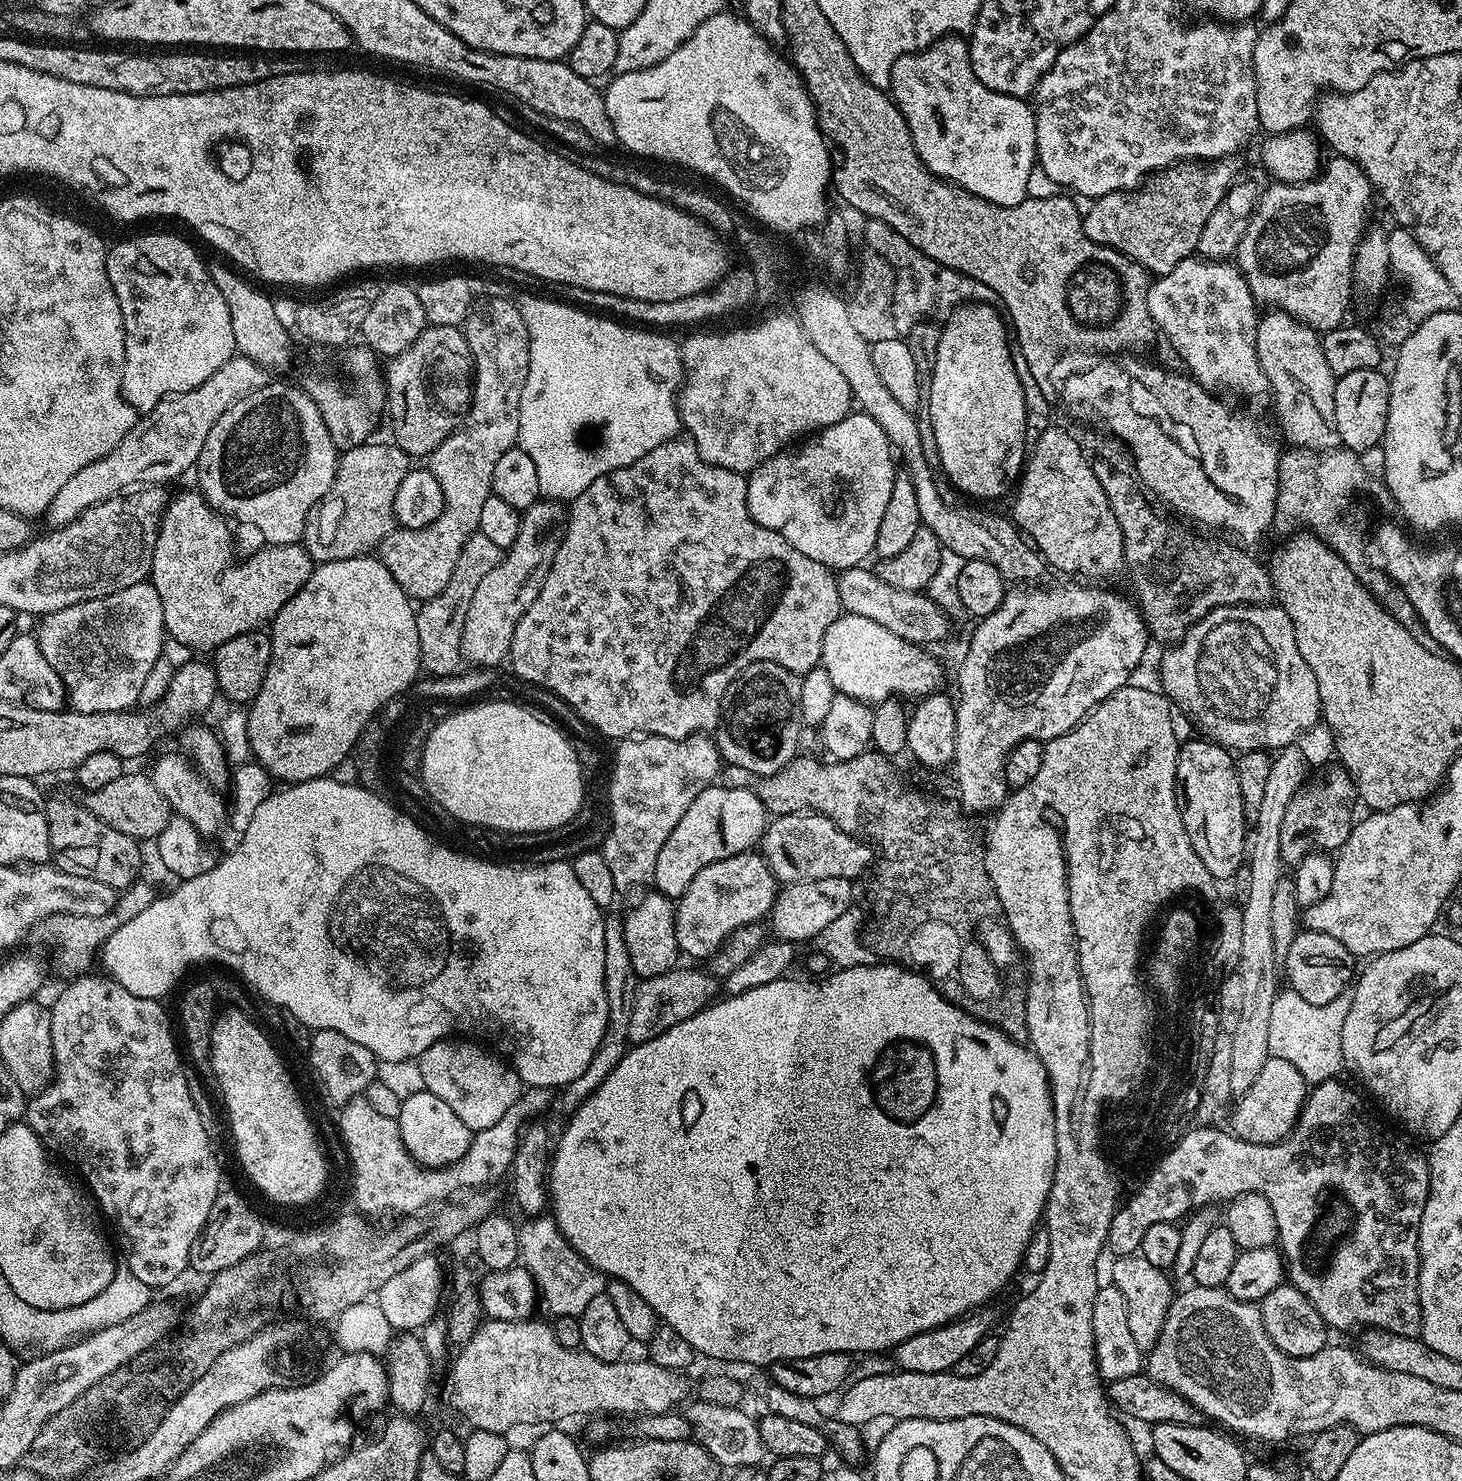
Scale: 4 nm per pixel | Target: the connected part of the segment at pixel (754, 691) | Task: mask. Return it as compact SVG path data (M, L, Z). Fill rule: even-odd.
M759 660L730 682L720 703L720 722L714 729L716 749L725 765L742 766L752 777L769 776L798 754L802 718L802 682L778 662Z

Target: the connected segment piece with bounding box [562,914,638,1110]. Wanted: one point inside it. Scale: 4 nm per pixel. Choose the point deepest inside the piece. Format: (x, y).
(620, 979)

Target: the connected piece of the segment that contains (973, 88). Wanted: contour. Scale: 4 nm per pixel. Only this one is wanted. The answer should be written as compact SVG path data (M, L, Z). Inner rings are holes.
M963 35L943 36L922 52L898 58L890 74L890 95L906 122L918 158L935 176L1003 208L1013 208L1029 199L1027 182L1032 168L1038 164L1033 105L1027 99L996 92L978 82L978 74L970 66L968 40Z

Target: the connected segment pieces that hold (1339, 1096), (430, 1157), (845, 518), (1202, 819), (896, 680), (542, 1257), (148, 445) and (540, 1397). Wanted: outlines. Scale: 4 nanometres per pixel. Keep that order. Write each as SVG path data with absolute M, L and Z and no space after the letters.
M1343 1079L1327 1080L1315 1085L1304 1100L1304 1106L1297 1118L1296 1125L1288 1136L1278 1142L1259 1145L1258 1142L1244 1141L1231 1131L1216 1128L1217 1126L1192 1126L1180 1137L1180 1141L1165 1152L1152 1165L1152 1172L1144 1180L1144 1185L1128 1199L1114 1214L1108 1231L1107 1251L1113 1257L1134 1256L1140 1251L1140 1243L1150 1226L1158 1226L1158 1222L1180 1222L1193 1210L1205 1206L1220 1206L1229 1200L1238 1198L1247 1192L1262 1194L1266 1202L1274 1209L1274 1219L1278 1222L1278 1247L1286 1261L1286 1276L1295 1288L1302 1290L1306 1298L1322 1314L1324 1323L1329 1329L1348 1332L1355 1324L1364 1324L1365 1329L1382 1328L1386 1332L1393 1332L1399 1336L1420 1336L1420 1299L1418 1298L1418 1274L1420 1273L1420 1247L1418 1246L1418 1226L1422 1222L1422 1210L1426 1210L1426 1198L1430 1190L1430 1174L1428 1173L1428 1157L1423 1151L1419 1152L1412 1144L1407 1144L1400 1136L1395 1136L1380 1120L1375 1120L1368 1113L1364 1100L1352 1088L1343 1084Z
M422 1091L410 1094L410 1098L402 1100L400 1111L400 1133L406 1150L423 1168L445 1168L447 1164L458 1162L466 1150L470 1150L470 1142L474 1135L472 1129L438 1098L438 1094Z
M853 411L846 418L842 418L842 422L834 422L834 426L820 429L819 432L809 435L803 442L776 453L775 456L771 456L766 462L762 462L757 468L752 469L748 476L748 489L746 490L750 518L754 522L758 522L758 526L766 526L766 530L774 530L778 534L782 534L782 538L786 538L786 542L790 542L790 546L794 546L794 550L806 554L806 558L814 558L814 562L822 562L828 568L843 570L863 565L867 561L864 559L875 553L878 526L882 526L882 514L886 514L886 506L890 506L890 490L894 490L894 478L898 471L897 465L892 465L892 456L894 460L894 449L886 438L882 426L878 426L878 422L874 422L874 418L870 418L864 412Z
M1207 738L1199 739L1183 741L1180 744L1180 757L1176 763L1176 794L1180 801L1182 822L1194 846L1194 854L1202 858L1202 866L1206 866L1206 870L1210 870L1210 874L1217 881L1228 880L1239 868L1241 871L1246 860L1246 821L1242 790L1238 790L1236 760L1233 753L1221 744Z
M841 614L822 638L820 662L826 674L830 674L830 679L834 681L839 695L849 696L855 700L862 700L869 706L875 706L889 698L905 698L904 696L923 698L941 691L940 683L944 680L944 668L928 652L931 651L925 650L919 644L911 644L909 640L898 638L898 634L886 630L886 626L872 624L870 618Z
M541 1214L527 1217L518 1225L520 1260L531 1272L536 1283L538 1302L549 1317L579 1317L591 1299L601 1296L606 1290L606 1278L594 1269L560 1232L555 1217Z
M236 354L221 368L214 370L214 374L210 374L210 378L206 378L206 382L202 382L202 386L194 386L194 390L186 390L177 396L167 396L162 402L158 402L158 406L154 406L154 410L143 413L137 419L130 434L126 434L126 438L122 438L122 442L118 446L114 446L114 450L110 450L110 454L98 458L98 462L90 462L90 466L82 466L82 470L78 470L78 474L73 474L65 482L62 490L58 490L58 494L54 494L54 502L50 502L48 511L42 517L43 523L48 523L47 527L52 530L65 528L86 510L107 500L112 500L137 486L164 486L167 485L167 480L178 479L187 468L188 471L195 469L196 459L202 454L202 446L206 446L206 434L210 434L210 430L214 430L214 422L218 422L218 418L222 418L222 414L226 414L226 410L230 410L230 406L234 406L234 402L246 398L254 390L263 388L265 384L269 383L269 380L269 369L255 364L250 358Z
M538 1318L520 1321L485 1319L478 1334L474 1334L474 1338L470 1338L470 1342L462 1345L457 1352L460 1353L448 1372L448 1404L458 1415L465 1416L472 1423L471 1427L478 1431L508 1434L515 1424L552 1426L555 1420L563 1416L592 1418L603 1414L613 1418L624 1416L627 1412L633 1412L636 1418L645 1414L653 1416L659 1412L673 1411L679 1400L689 1399L688 1384L681 1373L666 1370L647 1358L602 1362L580 1348L562 1346L558 1338L554 1338L551 1323L543 1324Z

